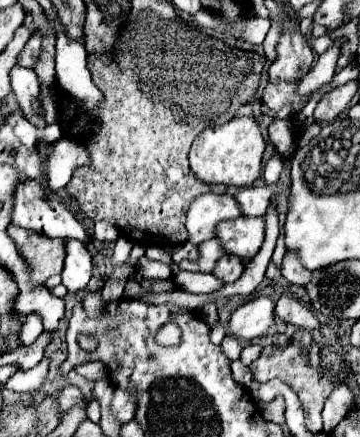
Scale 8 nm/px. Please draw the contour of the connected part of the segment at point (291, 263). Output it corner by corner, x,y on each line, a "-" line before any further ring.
288,249
284,255
282,275
288,283
294,283
294,285
304,285
310,281
310,271
298,261
298,253
294,253
294,249

